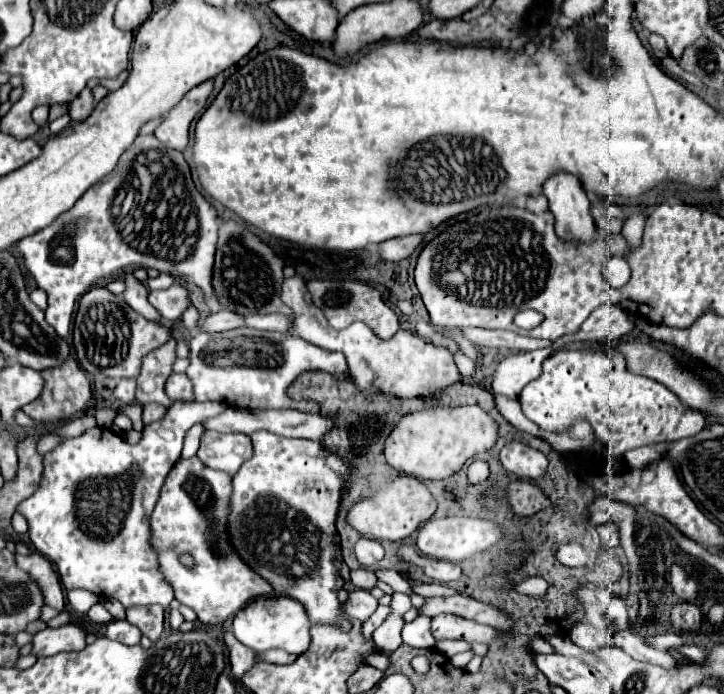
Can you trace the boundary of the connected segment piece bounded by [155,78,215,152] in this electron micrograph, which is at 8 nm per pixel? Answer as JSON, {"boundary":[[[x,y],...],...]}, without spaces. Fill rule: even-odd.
{"boundary":[[[205,80],[203,84],[191,88],[183,100],[171,108],[169,116],[165,116],[163,124],[155,130],[155,136],[159,142],[163,142],[167,148],[183,152],[189,144],[189,126],[197,112],[201,112],[209,100],[209,94],[213,92],[215,80]]]}

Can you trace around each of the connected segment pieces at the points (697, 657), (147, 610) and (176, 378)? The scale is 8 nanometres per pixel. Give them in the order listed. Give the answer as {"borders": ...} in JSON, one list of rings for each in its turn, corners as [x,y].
{"borders":[[[[688,645],[678,647],[675,649],[682,656],[698,664],[703,664],[707,660],[707,652],[696,645]]],[[[131,606],[127,608],[127,622],[135,624],[143,636],[147,636],[151,642],[157,642],[163,632],[163,606]]],[[[171,374],[165,384],[165,392],[175,402],[177,400],[191,402],[191,398],[193,398],[193,386],[191,386],[191,380],[187,378],[187,374]]]]}

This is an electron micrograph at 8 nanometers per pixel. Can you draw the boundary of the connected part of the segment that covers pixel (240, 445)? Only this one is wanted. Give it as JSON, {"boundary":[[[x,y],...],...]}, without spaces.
{"boundary":[[[207,430],[201,436],[201,446],[197,458],[213,470],[223,470],[235,474],[245,460],[253,454],[251,438],[247,434],[223,434]]]}

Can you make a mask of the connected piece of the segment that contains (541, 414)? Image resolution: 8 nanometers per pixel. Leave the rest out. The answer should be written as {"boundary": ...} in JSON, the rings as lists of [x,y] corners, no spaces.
{"boundary":[[[563,348],[553,352],[544,360],[541,376],[521,391],[519,402],[523,414],[541,430],[563,432],[575,422],[587,420],[595,436],[617,456],[639,446],[689,438],[705,428],[701,412],[683,406],[663,384],[631,374],[623,356],[607,354],[603,348]]]}

